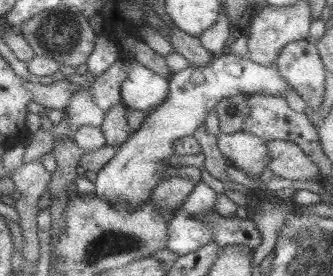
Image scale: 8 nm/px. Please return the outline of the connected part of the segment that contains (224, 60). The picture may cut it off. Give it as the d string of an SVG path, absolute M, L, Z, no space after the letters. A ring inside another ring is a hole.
M233 53L220 54L215 60L208 62L205 66L189 65L182 71L172 73L168 79L169 94L167 98L159 105L153 114L145 120L145 126L142 126L127 140L117 148L117 154L109 163L97 172L95 180L95 195L109 202L119 201L129 205L131 208L138 207L150 200L151 193L155 186L163 179L162 174L168 165L165 163L167 157L175 154L173 146L179 139L195 135L197 127L201 127L206 122L210 110L216 107L221 99L237 96L238 94L261 96L283 96L292 86L280 75L280 72L273 66L262 65L253 62L251 59L241 58Z

